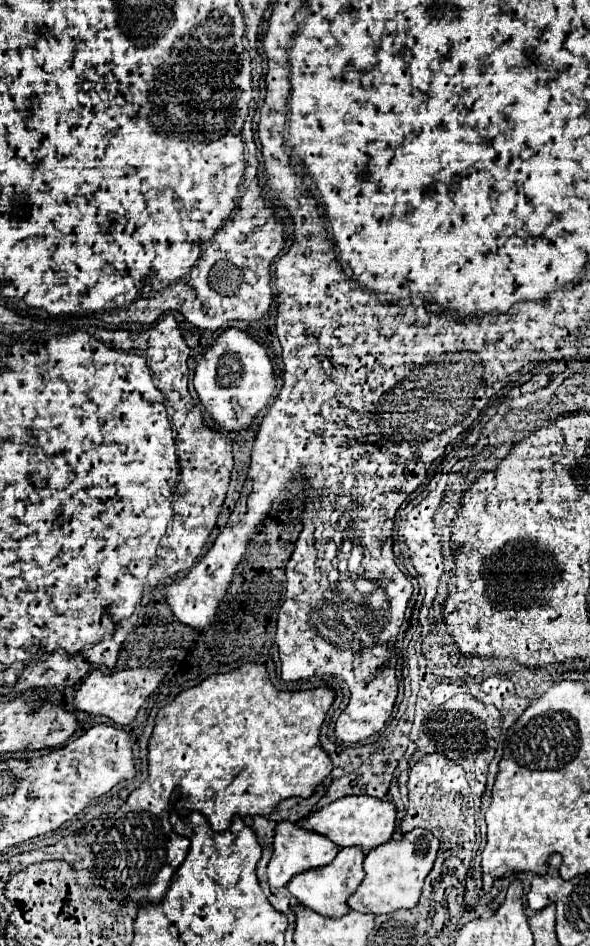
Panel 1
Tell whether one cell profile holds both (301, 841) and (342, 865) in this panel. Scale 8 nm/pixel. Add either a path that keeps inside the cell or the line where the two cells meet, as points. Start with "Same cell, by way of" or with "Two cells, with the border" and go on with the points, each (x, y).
Two cells, with the border (286, 888), (296, 875), (330, 864), (339, 853), (340, 848)

